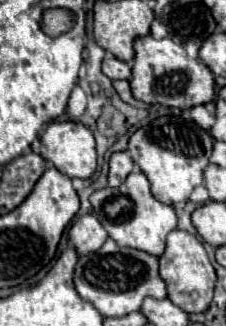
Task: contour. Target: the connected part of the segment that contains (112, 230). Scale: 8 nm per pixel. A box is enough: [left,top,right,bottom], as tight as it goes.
[91,171,177,257]

